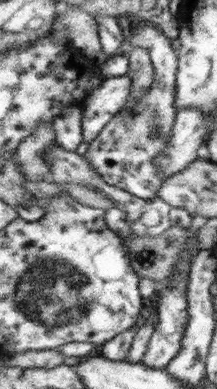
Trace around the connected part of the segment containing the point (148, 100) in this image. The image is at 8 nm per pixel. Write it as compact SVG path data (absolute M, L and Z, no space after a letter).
M136 26L128 41L135 47L144 47L151 52L156 81L151 91L140 101L137 111L130 116L115 116L89 145L89 151L84 157L105 183L142 199L152 199L157 196L164 181L155 167L155 160L171 141L173 125L177 119L178 109L174 103L179 57L178 51L172 47L172 38L160 26Z

